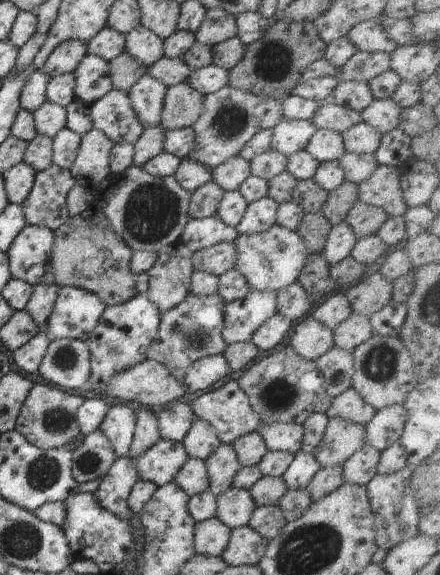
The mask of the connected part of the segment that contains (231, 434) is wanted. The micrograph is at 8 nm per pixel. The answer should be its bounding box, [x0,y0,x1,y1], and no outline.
[191,381,263,445]

